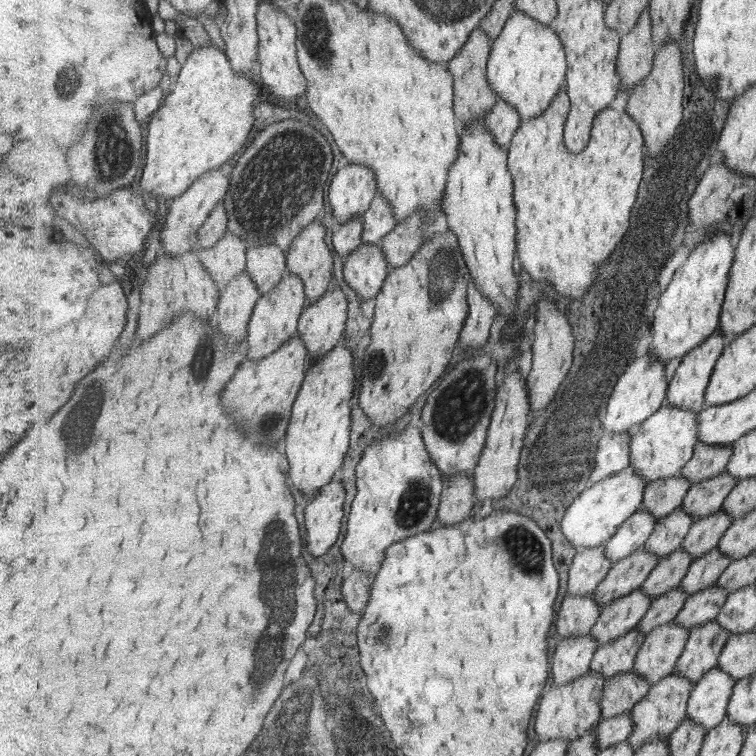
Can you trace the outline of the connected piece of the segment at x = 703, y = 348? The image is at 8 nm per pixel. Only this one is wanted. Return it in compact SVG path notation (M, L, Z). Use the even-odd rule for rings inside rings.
M718 329L696 350L684 356L670 381L666 404L693 412L703 410L714 368L727 346L726 337Z

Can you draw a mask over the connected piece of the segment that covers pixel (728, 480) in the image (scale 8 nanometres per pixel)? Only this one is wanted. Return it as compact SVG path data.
M724 471L715 478L693 484L685 497L682 508L687 514L692 514L695 521L703 516L715 514L724 506L728 494L740 480L741 478Z

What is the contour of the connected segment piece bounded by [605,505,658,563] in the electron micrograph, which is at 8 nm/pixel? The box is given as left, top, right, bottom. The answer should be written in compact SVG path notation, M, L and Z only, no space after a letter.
M643 505L619 527L616 534L605 544L605 556L611 562L617 563L625 560L648 542L658 520L650 512L647 512L647 509Z

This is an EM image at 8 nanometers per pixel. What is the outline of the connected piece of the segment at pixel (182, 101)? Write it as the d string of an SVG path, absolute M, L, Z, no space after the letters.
M196 46L182 65L171 93L151 115L145 136L147 157L137 189L157 200L173 200L188 192L201 176L228 164L249 144L257 96L257 82L234 69L226 50Z

